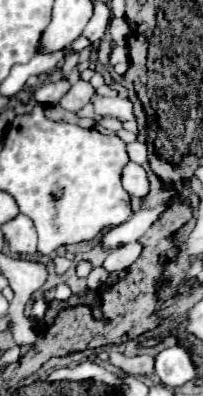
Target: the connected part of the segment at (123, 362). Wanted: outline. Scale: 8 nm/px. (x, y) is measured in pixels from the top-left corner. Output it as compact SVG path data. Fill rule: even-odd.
M100 352L100 360L110 362L112 366L124 370L126 374L140 374L148 376L154 372L154 356L150 354L140 354L140 356L124 356L120 352Z

